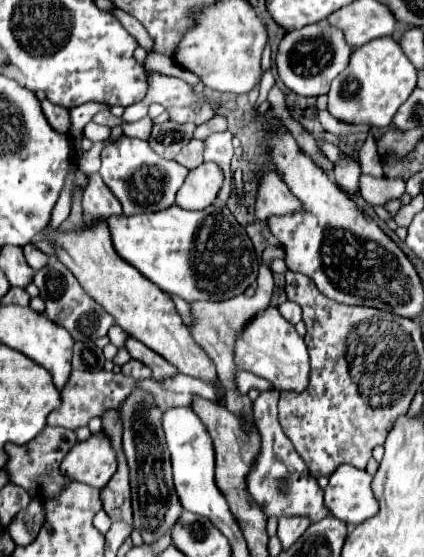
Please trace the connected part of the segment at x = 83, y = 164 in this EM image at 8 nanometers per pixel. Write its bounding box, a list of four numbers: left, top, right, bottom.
[78,141,103,175]

